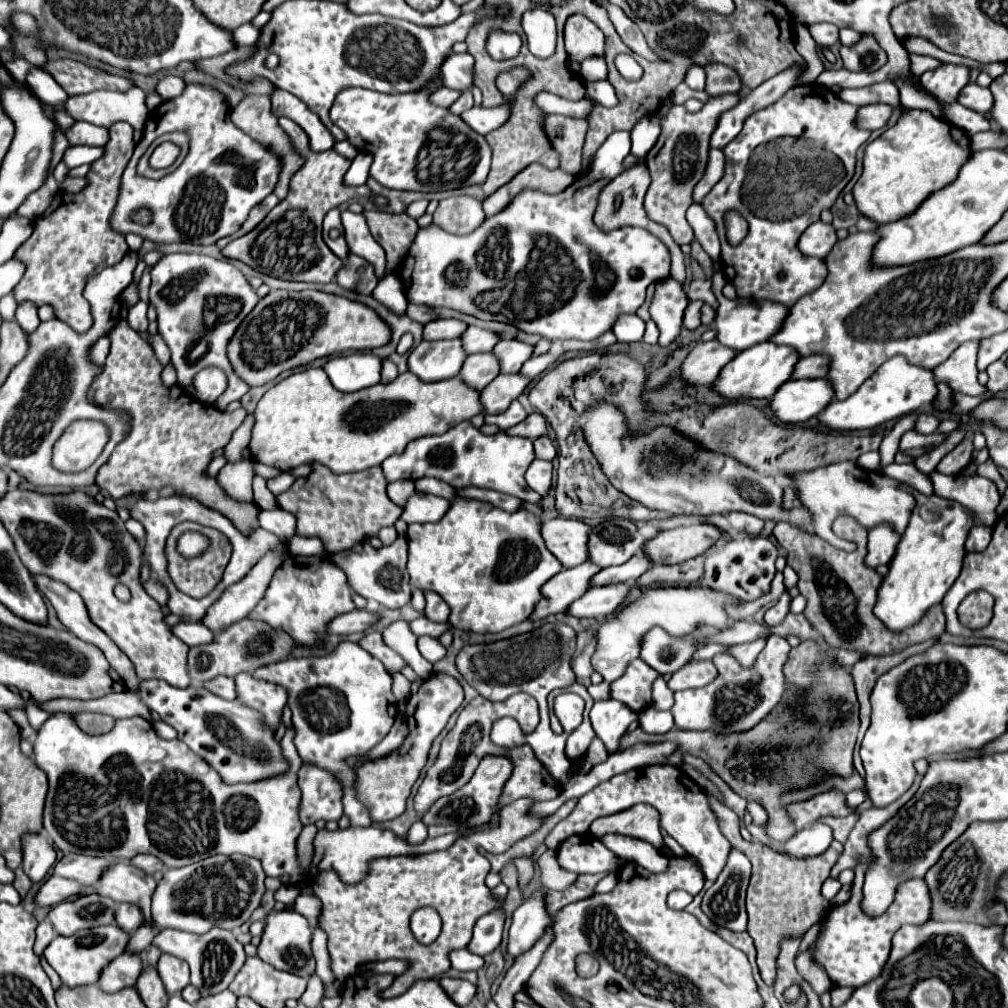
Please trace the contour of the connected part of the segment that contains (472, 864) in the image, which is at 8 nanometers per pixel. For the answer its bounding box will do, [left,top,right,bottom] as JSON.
[312,837,502,997]

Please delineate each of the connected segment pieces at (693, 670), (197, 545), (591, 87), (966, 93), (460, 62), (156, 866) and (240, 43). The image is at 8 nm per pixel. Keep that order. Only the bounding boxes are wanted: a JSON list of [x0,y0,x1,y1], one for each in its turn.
[[668,661,716,691],[178,531,210,559],[586,79,618,107],[958,83,992,113],[440,53,474,91],[130,853,164,875],[232,23,258,47]]

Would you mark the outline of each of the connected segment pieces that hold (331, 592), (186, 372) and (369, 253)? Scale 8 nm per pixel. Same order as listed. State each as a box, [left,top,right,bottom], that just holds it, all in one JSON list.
[[252,557,354,647],[148,255,258,409],[342,211,386,279]]

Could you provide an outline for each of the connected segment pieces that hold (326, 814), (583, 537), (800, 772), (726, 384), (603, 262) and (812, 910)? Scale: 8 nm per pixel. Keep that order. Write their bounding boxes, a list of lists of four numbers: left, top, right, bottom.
[[298,765,344,825],[542,517,590,567],[618,641,860,842],[712,343,798,399],[400,131,670,341],[708,795,843,985]]

